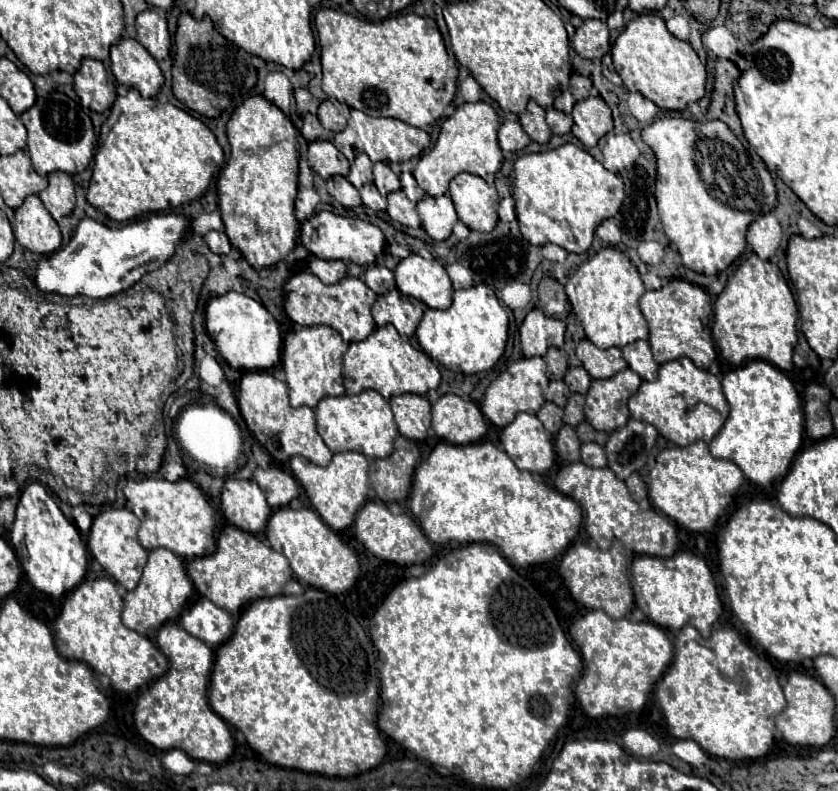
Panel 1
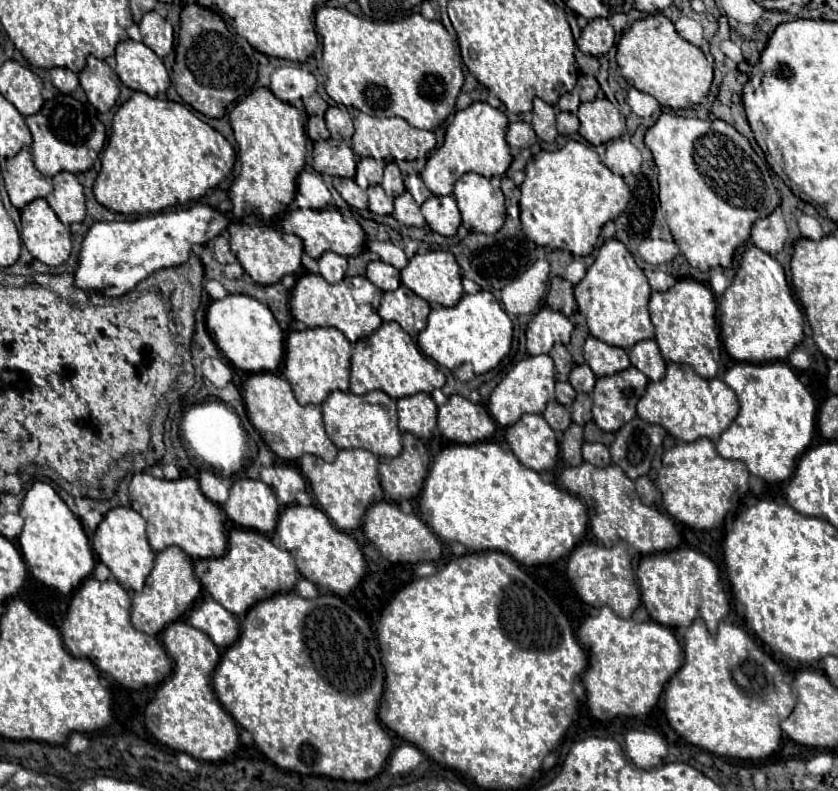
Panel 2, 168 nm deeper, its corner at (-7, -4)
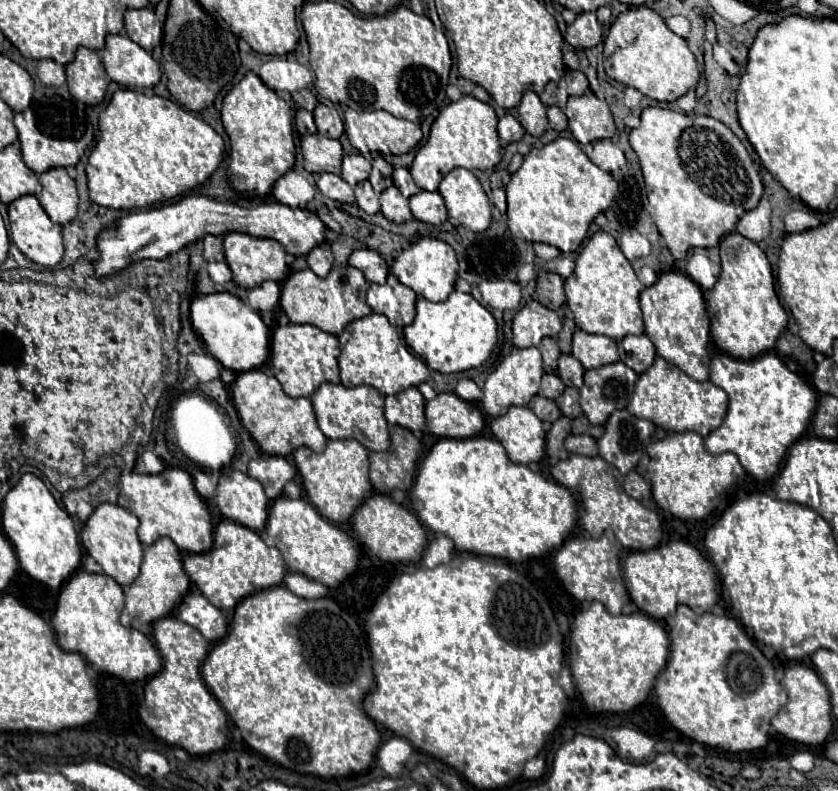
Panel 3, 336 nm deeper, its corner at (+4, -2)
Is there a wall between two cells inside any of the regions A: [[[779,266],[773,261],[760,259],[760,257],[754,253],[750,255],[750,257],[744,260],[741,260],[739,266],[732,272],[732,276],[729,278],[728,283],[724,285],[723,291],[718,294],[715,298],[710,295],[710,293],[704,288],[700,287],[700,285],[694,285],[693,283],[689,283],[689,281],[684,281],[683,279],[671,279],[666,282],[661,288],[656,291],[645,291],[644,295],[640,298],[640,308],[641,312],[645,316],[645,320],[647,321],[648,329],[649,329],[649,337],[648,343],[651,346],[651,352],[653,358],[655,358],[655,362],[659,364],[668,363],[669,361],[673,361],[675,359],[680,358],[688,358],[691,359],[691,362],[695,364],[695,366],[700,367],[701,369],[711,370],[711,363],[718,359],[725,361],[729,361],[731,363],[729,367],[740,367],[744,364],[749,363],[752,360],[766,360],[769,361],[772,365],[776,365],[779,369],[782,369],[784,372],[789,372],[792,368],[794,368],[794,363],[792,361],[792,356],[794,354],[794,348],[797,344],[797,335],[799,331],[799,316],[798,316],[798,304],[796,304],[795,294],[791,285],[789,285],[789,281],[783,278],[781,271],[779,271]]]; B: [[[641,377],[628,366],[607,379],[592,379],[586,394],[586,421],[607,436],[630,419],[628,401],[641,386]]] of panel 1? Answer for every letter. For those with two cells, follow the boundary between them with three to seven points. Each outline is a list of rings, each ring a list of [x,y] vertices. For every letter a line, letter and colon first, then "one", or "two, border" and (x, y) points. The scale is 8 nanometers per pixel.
A: two, border (714, 298), (712, 300), (713, 320), (711, 322), (711, 336), (719, 358)
B: one

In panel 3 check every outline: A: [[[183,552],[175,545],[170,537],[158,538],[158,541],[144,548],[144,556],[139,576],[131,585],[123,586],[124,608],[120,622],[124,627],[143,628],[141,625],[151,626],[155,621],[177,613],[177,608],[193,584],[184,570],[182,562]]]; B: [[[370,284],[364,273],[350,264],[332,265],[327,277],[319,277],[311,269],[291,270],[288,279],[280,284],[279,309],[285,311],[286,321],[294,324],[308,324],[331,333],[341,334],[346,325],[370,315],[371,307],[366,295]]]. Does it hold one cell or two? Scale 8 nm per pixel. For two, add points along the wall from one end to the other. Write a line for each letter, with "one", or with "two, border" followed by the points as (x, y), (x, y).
A: one
B: one

